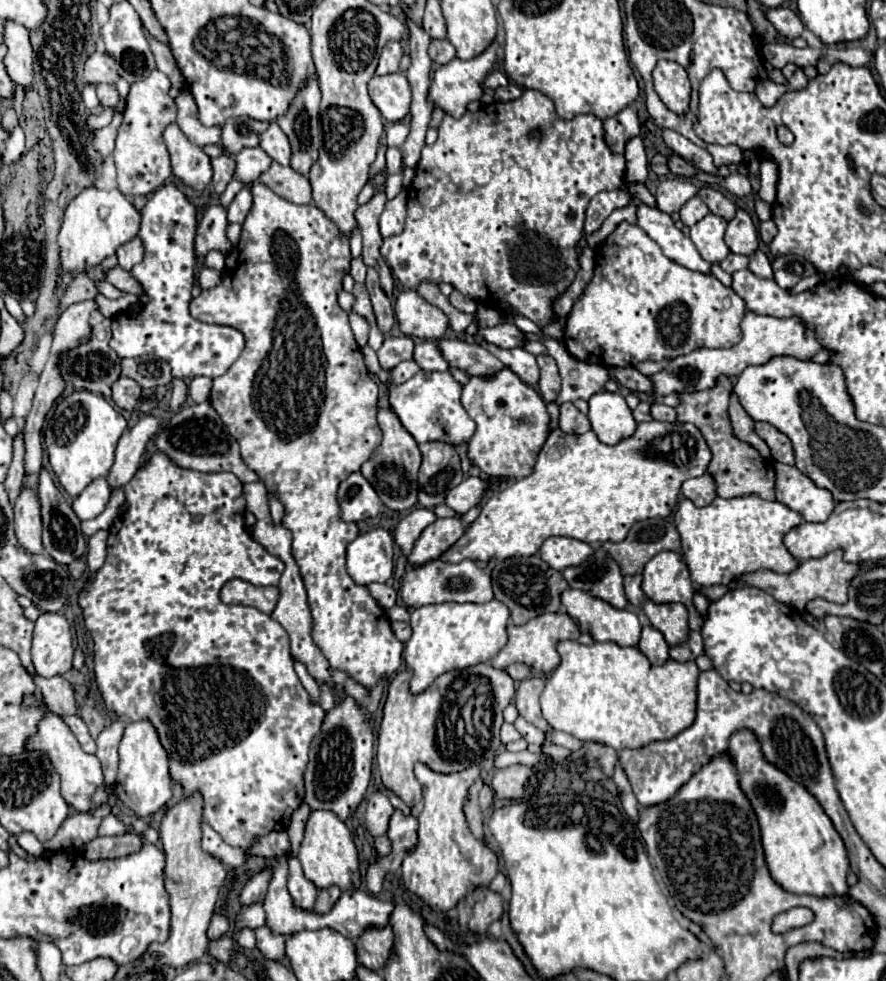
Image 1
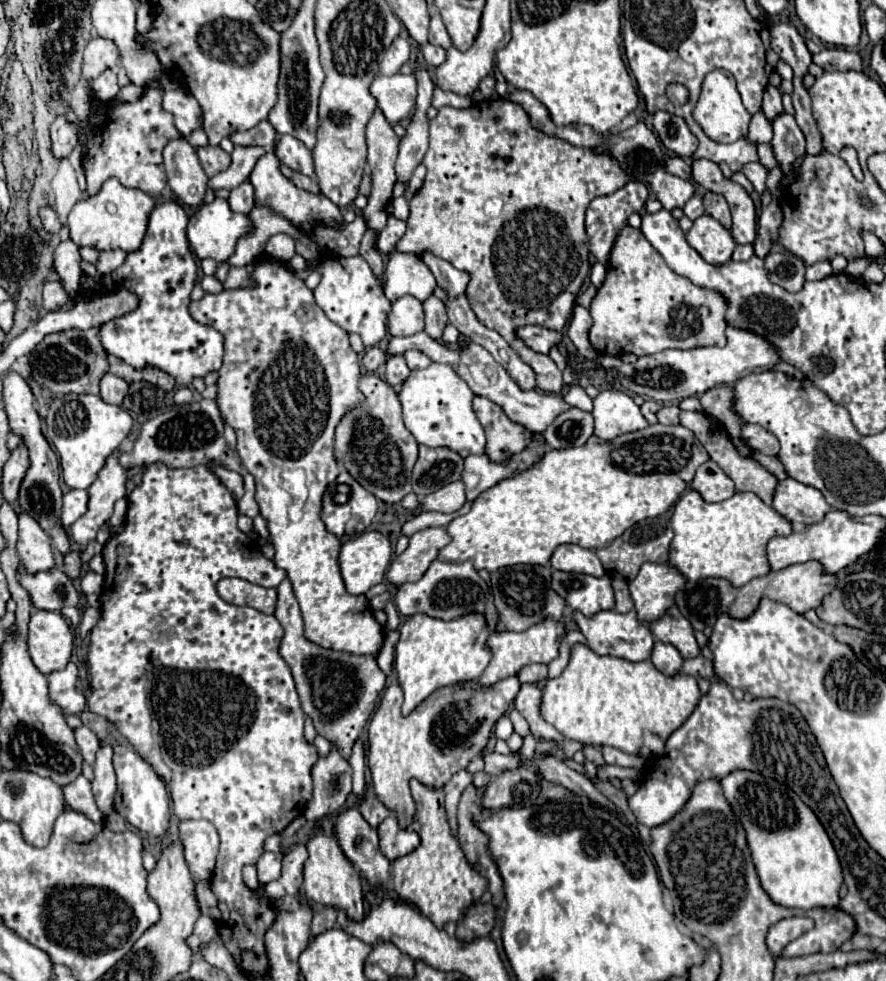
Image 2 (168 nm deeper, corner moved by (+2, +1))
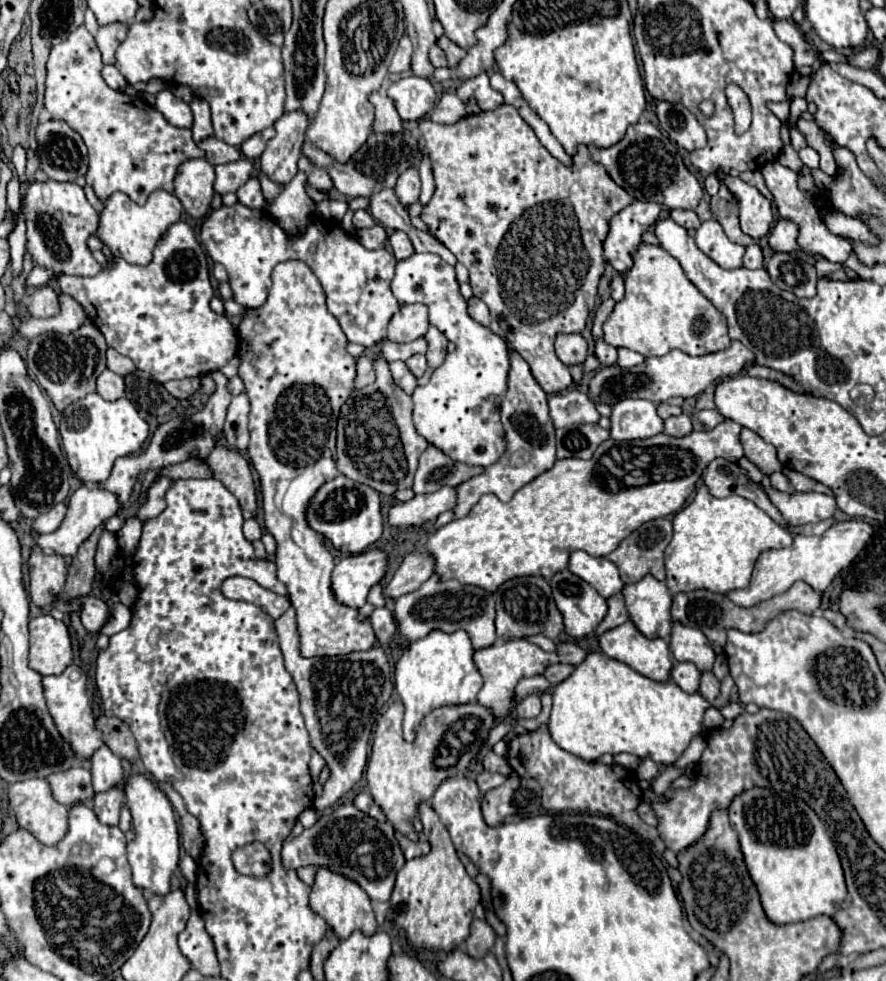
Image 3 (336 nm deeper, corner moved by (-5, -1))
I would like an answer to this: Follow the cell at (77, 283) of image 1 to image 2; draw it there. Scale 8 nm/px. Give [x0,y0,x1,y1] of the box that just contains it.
[43,281,71,311]

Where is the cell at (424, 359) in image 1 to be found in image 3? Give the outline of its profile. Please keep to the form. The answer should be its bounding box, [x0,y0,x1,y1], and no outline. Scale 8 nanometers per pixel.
[406,355,426,377]

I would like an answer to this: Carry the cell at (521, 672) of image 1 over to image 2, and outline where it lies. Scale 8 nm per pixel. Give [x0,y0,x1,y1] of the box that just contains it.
[517,663,547,683]

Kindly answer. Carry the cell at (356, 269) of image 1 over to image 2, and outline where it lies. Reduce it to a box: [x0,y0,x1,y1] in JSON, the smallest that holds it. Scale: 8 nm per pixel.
[313,215,367,257]

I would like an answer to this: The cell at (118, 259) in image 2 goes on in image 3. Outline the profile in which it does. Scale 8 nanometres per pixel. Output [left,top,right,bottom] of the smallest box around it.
[22,181,100,281]

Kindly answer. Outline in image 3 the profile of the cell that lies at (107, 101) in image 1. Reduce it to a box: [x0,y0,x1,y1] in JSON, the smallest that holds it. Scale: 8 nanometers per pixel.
[102,65,128,91]

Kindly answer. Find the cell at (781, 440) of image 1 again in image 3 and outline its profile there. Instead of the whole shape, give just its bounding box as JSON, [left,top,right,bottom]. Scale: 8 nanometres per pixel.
[740,429,784,475]

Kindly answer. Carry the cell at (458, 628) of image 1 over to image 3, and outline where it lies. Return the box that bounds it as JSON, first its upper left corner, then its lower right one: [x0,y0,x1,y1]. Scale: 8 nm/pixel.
[394,631,482,741]

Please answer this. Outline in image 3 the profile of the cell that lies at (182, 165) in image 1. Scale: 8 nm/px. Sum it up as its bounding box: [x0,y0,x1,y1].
[174,159,214,219]

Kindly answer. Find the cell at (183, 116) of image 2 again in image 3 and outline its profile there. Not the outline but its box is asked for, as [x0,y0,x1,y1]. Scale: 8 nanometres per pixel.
[154,89,192,127]

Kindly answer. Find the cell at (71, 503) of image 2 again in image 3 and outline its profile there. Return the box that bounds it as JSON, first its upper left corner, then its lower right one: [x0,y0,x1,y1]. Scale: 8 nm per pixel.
[30,503,66,535]

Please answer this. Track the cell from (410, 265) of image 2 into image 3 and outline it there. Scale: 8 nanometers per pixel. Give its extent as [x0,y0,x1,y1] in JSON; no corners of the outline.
[392,253,510,467]

